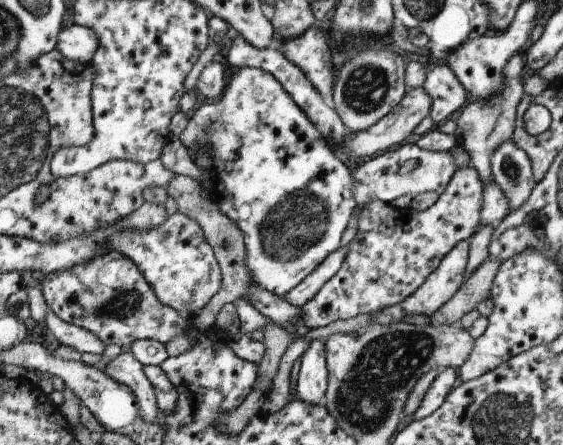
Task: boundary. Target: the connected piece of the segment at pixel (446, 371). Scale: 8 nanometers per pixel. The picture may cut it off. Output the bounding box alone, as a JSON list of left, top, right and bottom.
[413,368,457,421]

